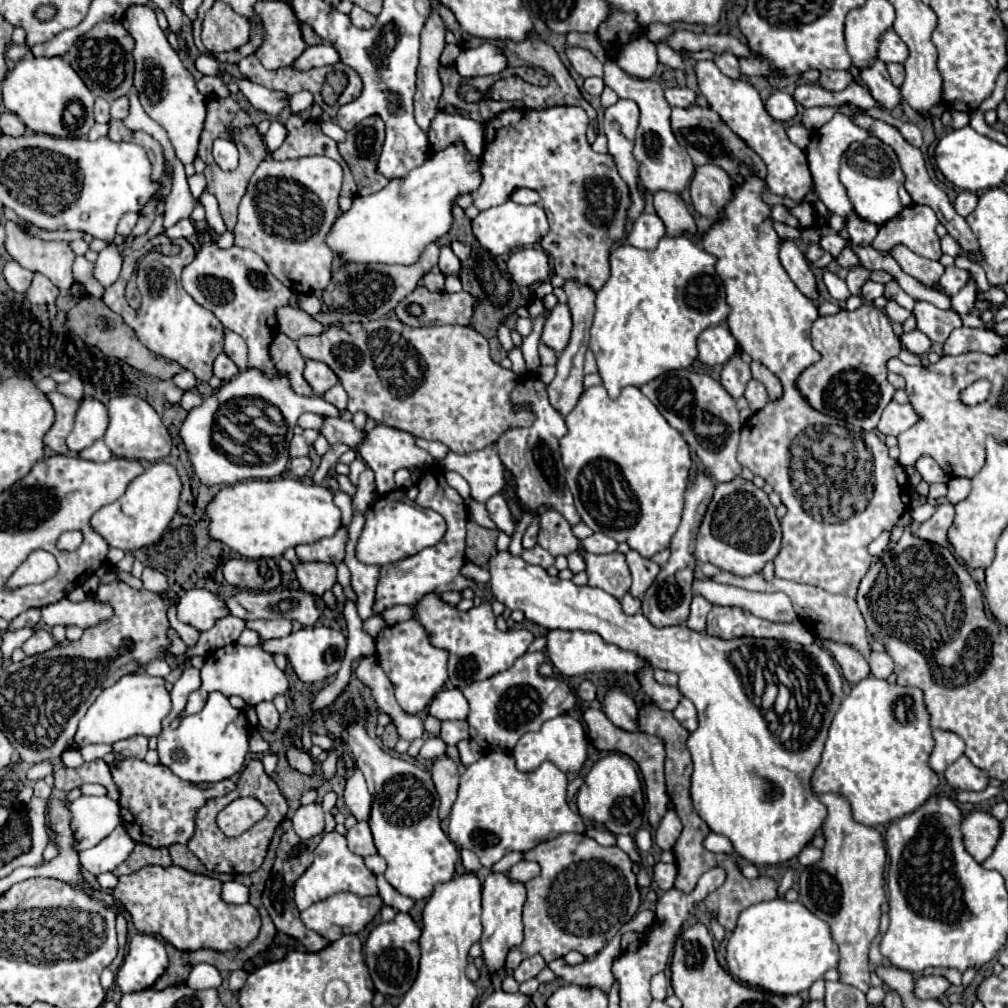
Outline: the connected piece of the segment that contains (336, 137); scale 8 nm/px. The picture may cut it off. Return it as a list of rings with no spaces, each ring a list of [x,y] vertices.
[[[323,119],[321,121],[321,127],[323,127],[323,133],[327,137],[331,137],[333,141],[343,141],[345,139],[345,131],[337,123],[333,123],[331,119]]]

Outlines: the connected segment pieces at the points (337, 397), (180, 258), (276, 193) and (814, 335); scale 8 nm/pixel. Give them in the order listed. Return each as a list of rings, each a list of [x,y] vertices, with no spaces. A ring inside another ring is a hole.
[[[337,383],[335,387],[331,387],[331,389],[323,395],[323,399],[329,401],[331,405],[335,405],[337,409],[345,409],[345,407],[347,407],[347,393],[345,393],[345,389],[343,389],[341,383]]]
[[[187,243],[181,255],[165,257],[161,253],[147,253],[137,267],[137,287],[141,291],[141,309],[127,311],[127,323],[135,327],[139,341],[153,353],[177,361],[185,369],[193,371],[197,381],[209,381],[213,377],[213,361],[223,351],[223,325],[219,319],[197,305],[191,295],[181,287],[173,271],[181,271],[187,259],[195,259],[193,245]]]
[[[271,155],[253,173],[247,193],[239,205],[239,221],[235,227],[235,245],[251,249],[263,257],[271,273],[293,293],[315,293],[323,291],[331,281],[333,251],[325,245],[325,235],[329,233],[335,217],[339,215],[337,197],[341,191],[341,165],[329,157],[301,157],[275,161]]]
[[[863,303],[855,311],[819,317],[811,327],[811,341],[821,353],[821,361],[801,373],[797,381],[801,393],[817,411],[861,427],[863,431],[873,431],[895,393],[887,381],[887,361],[901,351],[901,343],[887,315],[871,303]]]

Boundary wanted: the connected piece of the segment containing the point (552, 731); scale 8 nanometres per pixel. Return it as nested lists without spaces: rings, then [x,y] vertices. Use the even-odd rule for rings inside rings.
[[[559,715],[543,723],[539,731],[529,731],[527,735],[523,735],[511,753],[517,761],[519,771],[535,771],[543,761],[551,761],[565,773],[577,773],[587,759],[587,737],[583,725],[577,719],[573,719],[571,715]]]

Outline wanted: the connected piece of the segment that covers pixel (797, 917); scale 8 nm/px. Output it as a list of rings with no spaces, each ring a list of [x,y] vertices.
[[[773,899],[747,907],[739,915],[739,923],[727,941],[729,973],[745,985],[763,987],[777,995],[797,995],[801,991],[807,991],[817,979],[823,979],[825,971],[835,969],[837,963],[839,963],[839,949],[831,939],[827,923],[823,923],[817,915],[813,915],[801,901]]]

